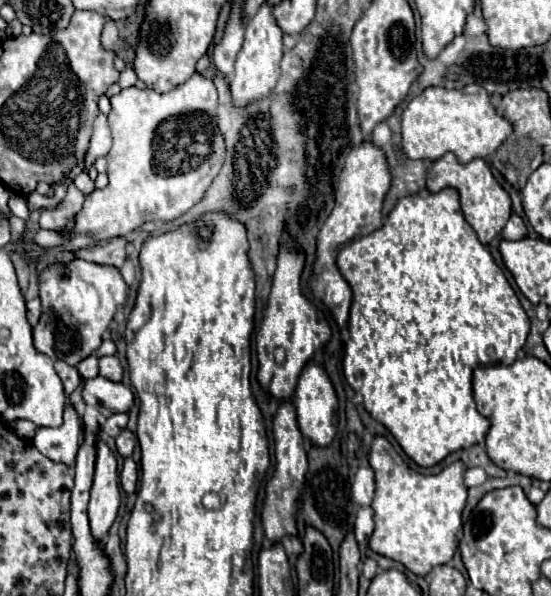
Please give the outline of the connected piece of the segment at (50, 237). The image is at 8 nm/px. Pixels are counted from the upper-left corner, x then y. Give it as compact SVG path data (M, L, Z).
M40 229L34 237L34 242L43 248L60 248L64 240L59 232Z

